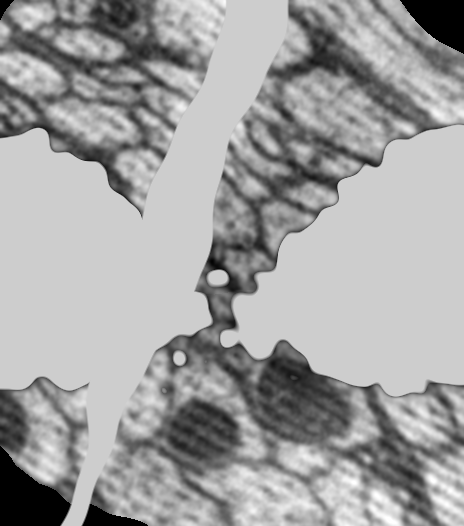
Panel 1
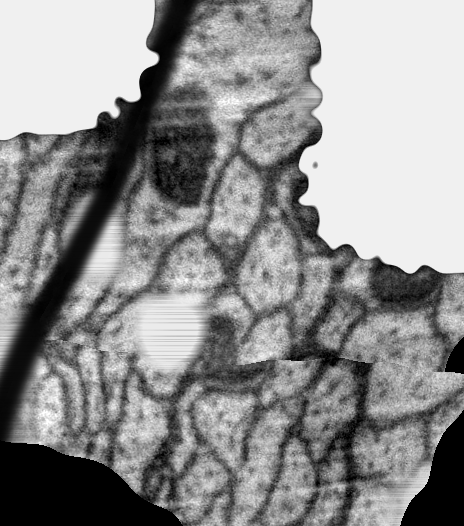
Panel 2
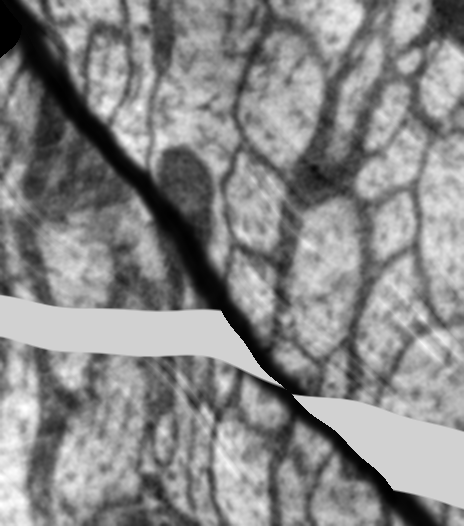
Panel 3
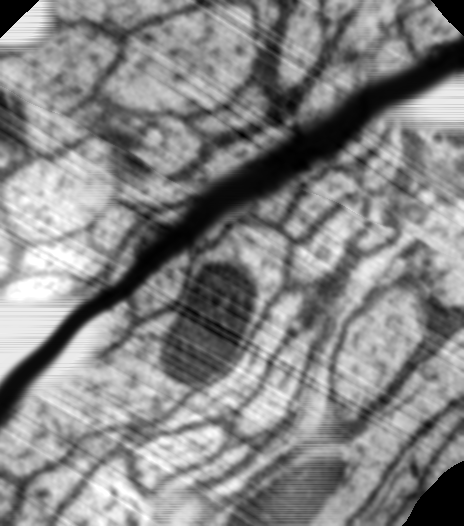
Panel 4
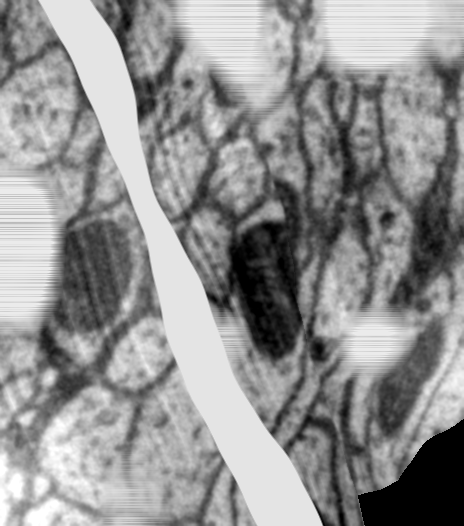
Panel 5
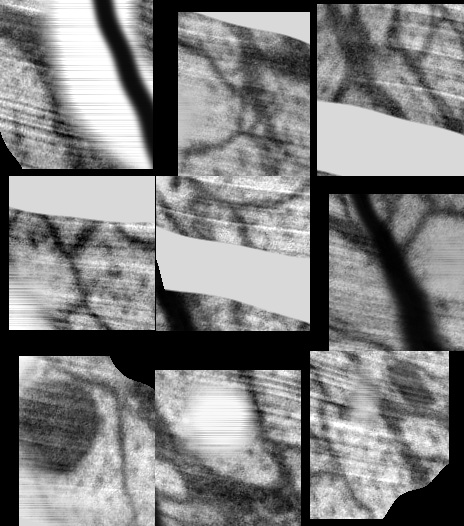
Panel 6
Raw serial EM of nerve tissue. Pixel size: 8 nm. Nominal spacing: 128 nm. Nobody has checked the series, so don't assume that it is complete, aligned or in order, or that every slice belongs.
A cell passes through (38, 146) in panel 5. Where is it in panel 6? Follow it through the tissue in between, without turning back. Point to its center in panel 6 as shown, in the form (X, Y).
(138, 291)

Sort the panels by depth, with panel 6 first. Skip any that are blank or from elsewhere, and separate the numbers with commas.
6, 3, 4, 1, 5, 2

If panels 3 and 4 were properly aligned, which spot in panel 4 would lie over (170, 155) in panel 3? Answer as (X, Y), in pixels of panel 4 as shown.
(192, 371)

